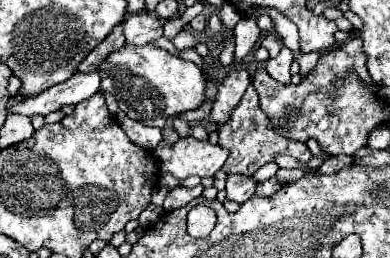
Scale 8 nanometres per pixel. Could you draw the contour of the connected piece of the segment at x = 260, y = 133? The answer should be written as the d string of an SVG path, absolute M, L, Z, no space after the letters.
M253 85L247 88L239 106L233 110L231 120L219 130L219 146L231 150L223 170L227 174L243 174L243 176L251 176L255 174L263 164L271 162L277 154L287 154L293 156L301 162L307 162L311 158L311 152L305 144L301 142L291 142L287 138L283 138L277 130L271 130L271 126L267 126L267 118L263 120L263 111L259 106L259 97Z

